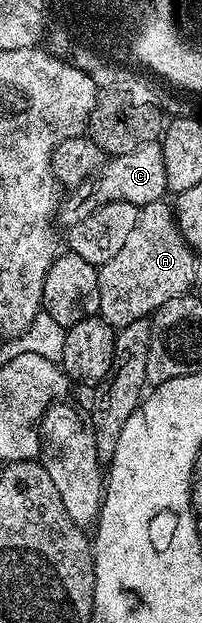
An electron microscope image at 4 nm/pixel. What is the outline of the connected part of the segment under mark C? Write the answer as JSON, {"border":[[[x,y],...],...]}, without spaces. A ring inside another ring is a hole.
{"border":[[[161,143],[145,144],[140,150],[132,150],[132,154],[111,156],[103,163],[100,171],[85,180],[79,188],[73,189],[70,196],[61,201],[57,219],[69,226],[80,222],[80,218],[88,218],[92,210],[104,206],[108,202],[127,200],[136,205],[156,202],[167,195],[166,156],[162,153]]]}

